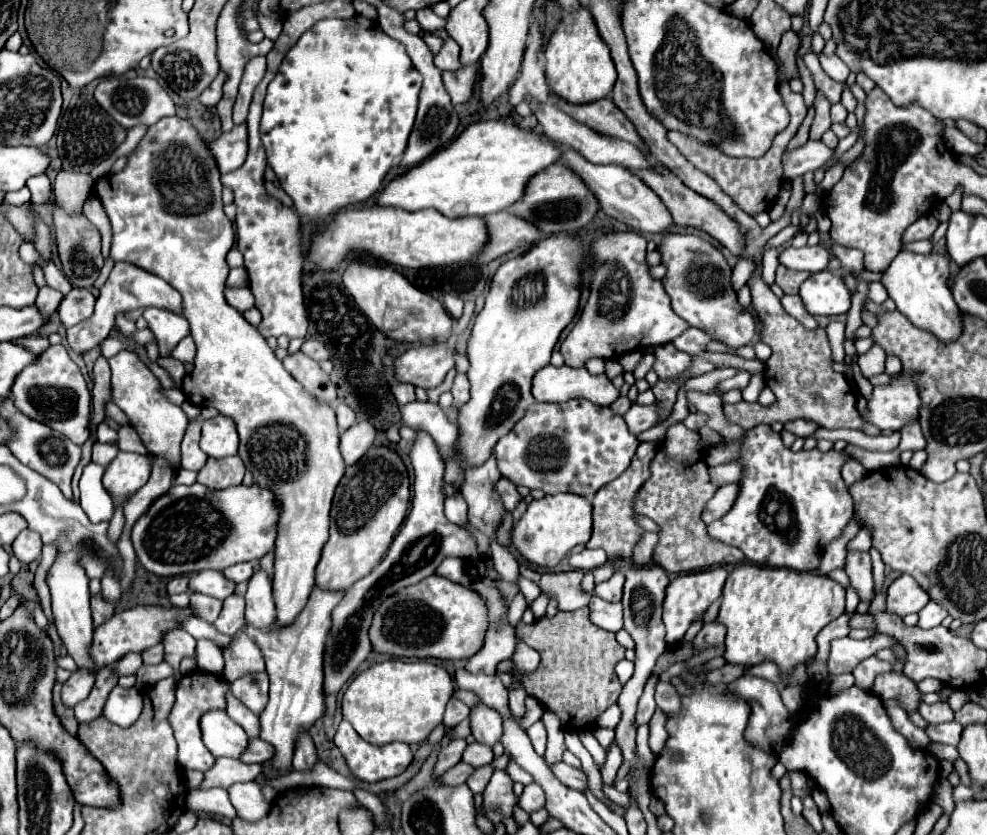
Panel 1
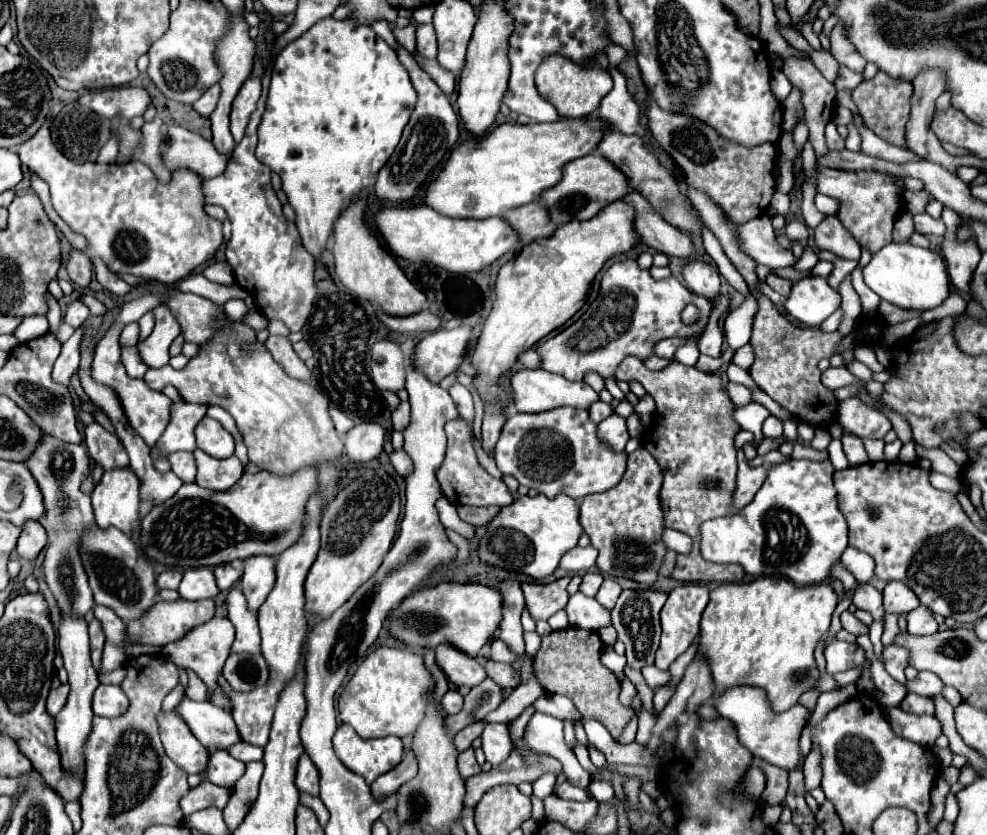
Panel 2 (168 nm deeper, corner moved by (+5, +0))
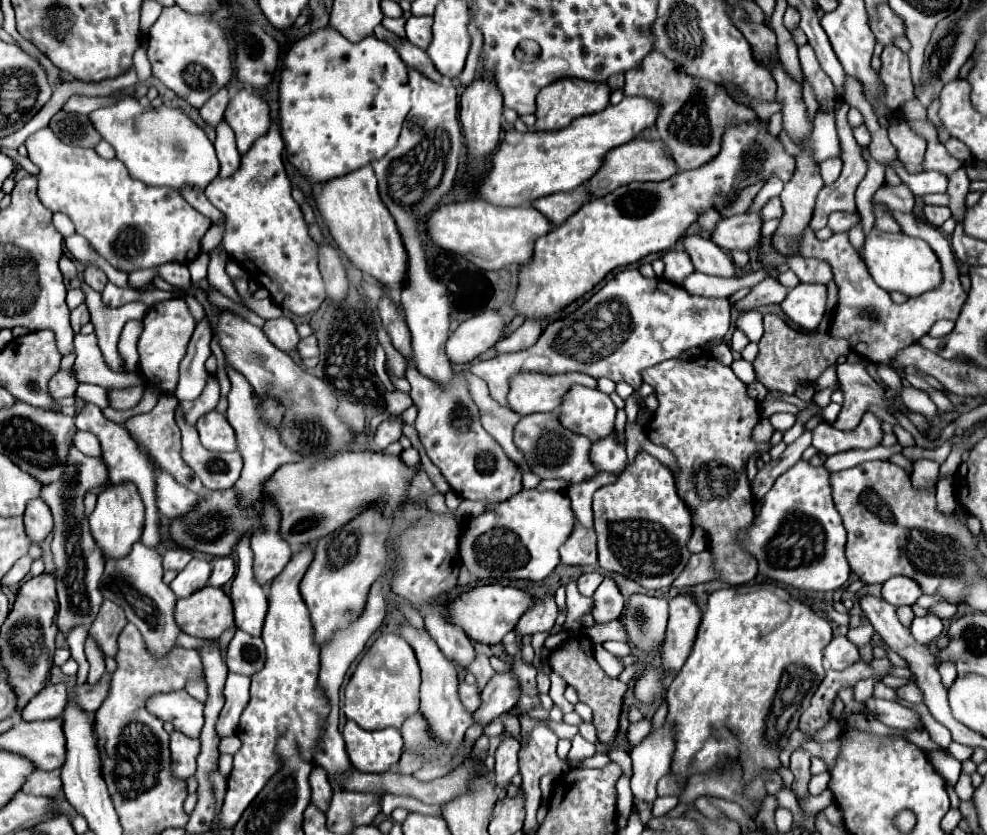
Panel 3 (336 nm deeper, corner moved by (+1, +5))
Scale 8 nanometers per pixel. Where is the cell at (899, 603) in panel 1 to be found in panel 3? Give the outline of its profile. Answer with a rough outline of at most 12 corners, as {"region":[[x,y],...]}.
{"region":[[891,577],[881,597],[895,607],[913,605],[921,595],[917,581]]}

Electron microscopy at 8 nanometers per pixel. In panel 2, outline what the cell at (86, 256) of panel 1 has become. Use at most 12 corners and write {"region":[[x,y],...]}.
{"region":[[71,248],[65,268],[71,282],[89,286],[93,264],[85,252]]}

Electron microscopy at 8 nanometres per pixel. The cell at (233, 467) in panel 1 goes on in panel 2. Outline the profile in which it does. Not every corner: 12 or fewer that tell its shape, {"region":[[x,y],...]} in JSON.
{"region":[[199,448],[195,482],[227,490],[243,476],[237,456],[219,460]]}

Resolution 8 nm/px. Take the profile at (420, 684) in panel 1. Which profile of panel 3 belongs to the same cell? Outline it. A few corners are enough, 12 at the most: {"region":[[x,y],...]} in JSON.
{"region":[[401,635],[373,641],[343,711],[367,731],[419,711],[419,665]]}

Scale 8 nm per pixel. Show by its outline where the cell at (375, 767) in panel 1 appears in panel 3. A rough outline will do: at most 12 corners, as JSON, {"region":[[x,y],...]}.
{"region":[[347,721],[343,739],[361,773],[393,769],[403,749],[395,727],[365,731]]}

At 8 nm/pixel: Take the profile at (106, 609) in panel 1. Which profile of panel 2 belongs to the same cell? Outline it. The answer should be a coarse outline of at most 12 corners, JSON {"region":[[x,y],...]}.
{"region":[[97,618],[89,622],[91,660],[99,668],[105,632]]}

